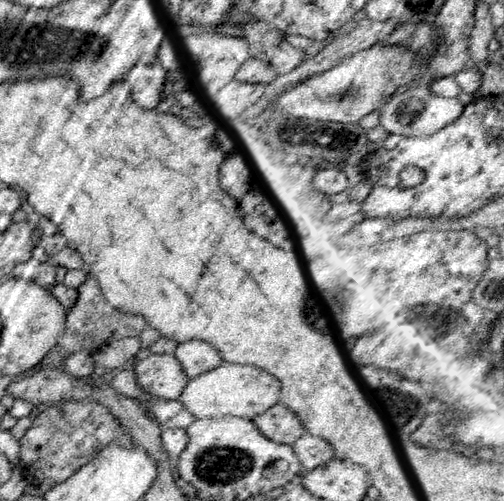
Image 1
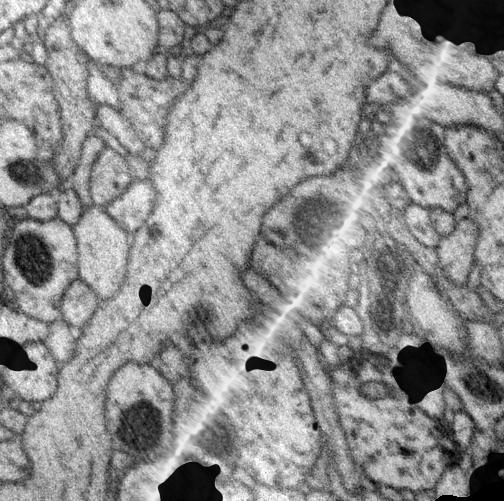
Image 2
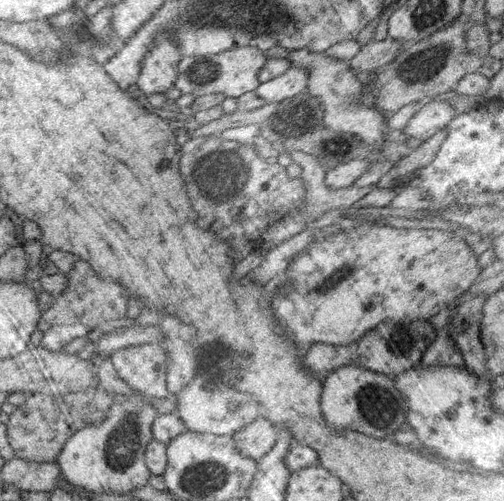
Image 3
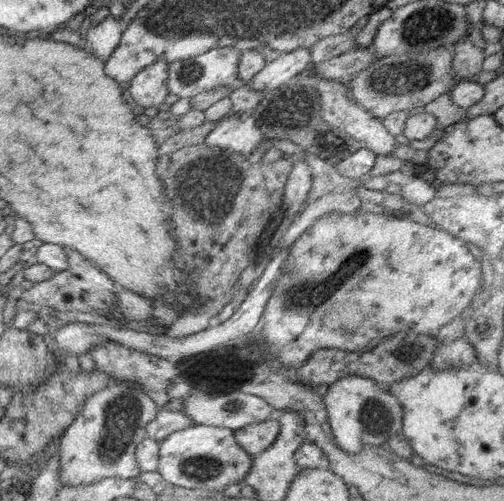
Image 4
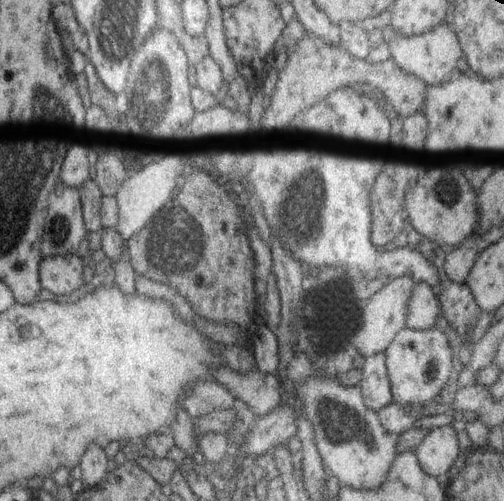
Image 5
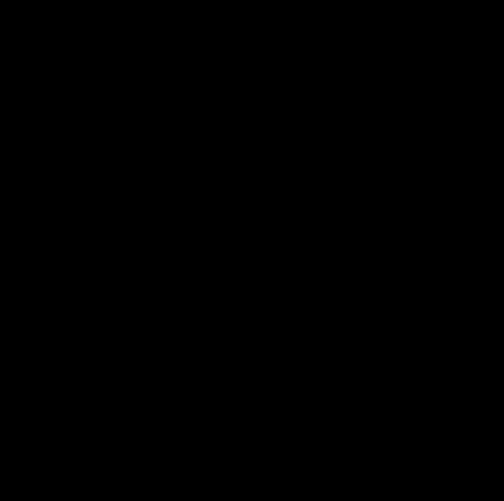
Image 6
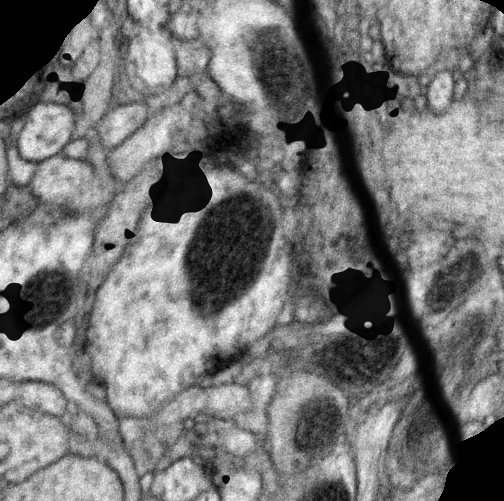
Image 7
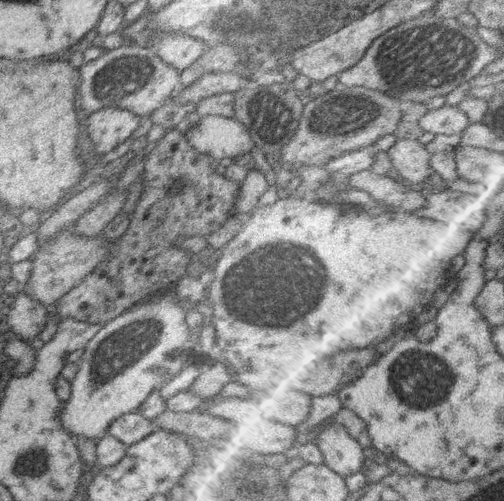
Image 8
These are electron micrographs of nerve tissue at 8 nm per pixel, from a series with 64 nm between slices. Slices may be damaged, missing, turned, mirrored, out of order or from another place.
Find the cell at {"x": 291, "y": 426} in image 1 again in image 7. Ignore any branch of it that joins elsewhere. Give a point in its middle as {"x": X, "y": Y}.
{"x": 122, "y": 121}

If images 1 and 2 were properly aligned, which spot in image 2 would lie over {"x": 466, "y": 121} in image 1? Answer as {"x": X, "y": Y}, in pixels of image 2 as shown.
{"x": 431, "y": 437}

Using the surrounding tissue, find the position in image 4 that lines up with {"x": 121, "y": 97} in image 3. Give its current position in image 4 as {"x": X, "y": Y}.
{"x": 120, "y": 100}

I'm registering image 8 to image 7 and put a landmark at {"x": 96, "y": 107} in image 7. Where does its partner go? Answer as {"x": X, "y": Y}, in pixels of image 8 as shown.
{"x": 262, "y": 465}

